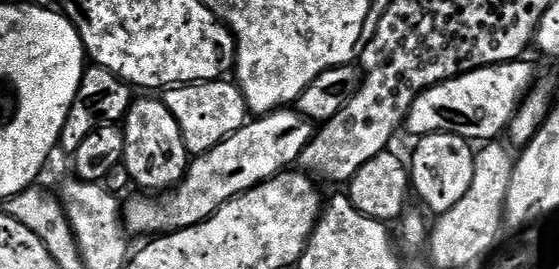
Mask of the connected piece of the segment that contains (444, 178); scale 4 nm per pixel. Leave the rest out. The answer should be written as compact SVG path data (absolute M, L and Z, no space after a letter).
M431 133L418 138L414 144L415 154L409 157L414 196L419 196L432 209L432 214L449 211L449 207L454 207L465 196L465 191L469 191L469 183L473 183L475 149L472 142L456 133Z

